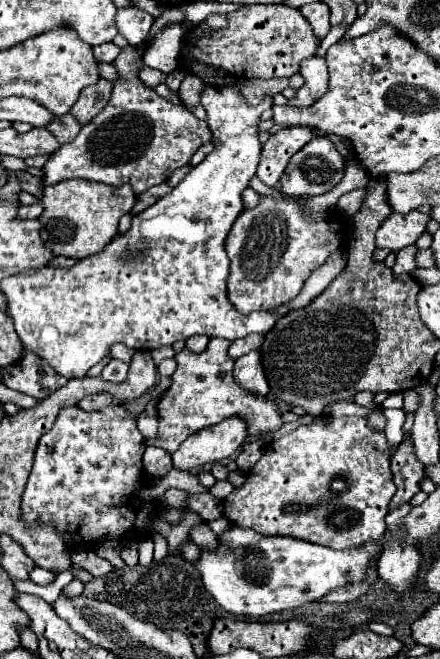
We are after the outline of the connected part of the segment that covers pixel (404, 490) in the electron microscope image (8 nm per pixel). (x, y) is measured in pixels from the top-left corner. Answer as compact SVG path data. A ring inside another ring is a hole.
M404 439L396 453L390 459L392 465L392 475L394 475L394 483L398 487L390 509L398 507L400 503L408 503L412 499L412 495L416 495L420 491L420 481L424 477L424 465L418 461L416 453L414 453L414 445L412 441Z

